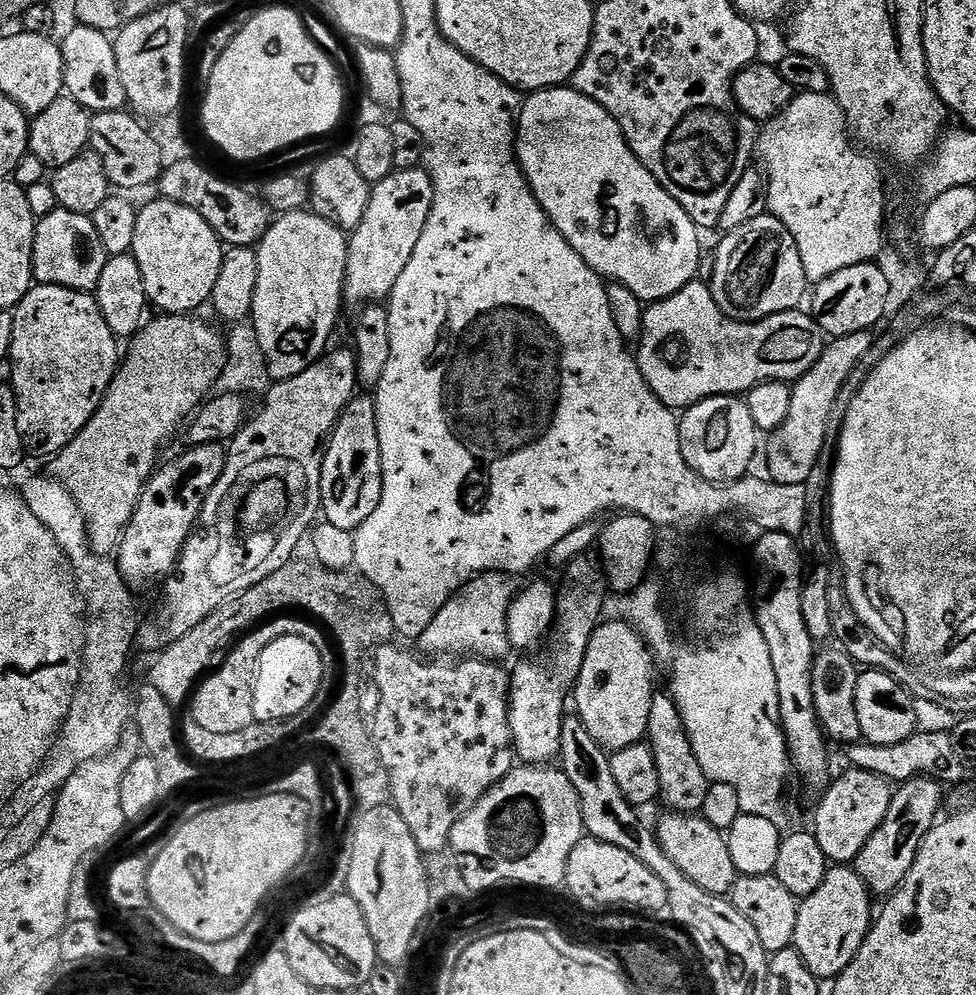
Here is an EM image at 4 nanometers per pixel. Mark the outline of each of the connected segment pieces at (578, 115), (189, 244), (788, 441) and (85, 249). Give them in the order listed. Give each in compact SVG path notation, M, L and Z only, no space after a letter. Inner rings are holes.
M571 86L541 88L533 91L529 96L532 97L529 100L527 97L521 103L516 121L516 162L523 170L534 198L538 198L542 210L550 218L553 226L560 231L562 238L566 238L566 242L570 242L570 246L574 246L574 250L578 250L578 254L582 254L584 261L601 278L626 286L638 299L645 302L664 300L666 297L674 295L678 290L682 290L692 280L697 279L699 272L696 271L700 268L701 229L697 228L696 223L690 218L690 214L686 214L686 210L682 210L682 206L678 206L678 202L674 202L674 198L670 198L670 194L656 181L654 174L650 174L650 170L646 170L646 166L642 166L639 158L630 150L630 146L614 117L601 104L594 102L594 98L577 92Z
M156 198L153 204L141 207L138 211L138 226L134 226L134 242L130 255L138 262L138 270L142 270L142 282L146 286L148 303L164 314L192 314L195 308L209 303L214 290L214 282L218 282L218 270L222 270L225 245L216 231L190 206L182 206L178 202L170 202Z
M871 331L855 332L835 337L825 347L824 353L792 384L790 410L786 413L786 422L778 430L767 433L768 472L775 484L782 486L807 485L812 471L820 464L820 455L824 452L824 443L828 440L828 423L832 420L832 411L836 403L841 403L842 388L858 362L862 361L872 346L874 336Z
M57 206L50 214L37 219L32 259L32 275L36 284L92 292L98 286L98 278L102 278L108 258L108 251L102 246L102 238L98 238L98 230L94 230L90 216L74 214Z

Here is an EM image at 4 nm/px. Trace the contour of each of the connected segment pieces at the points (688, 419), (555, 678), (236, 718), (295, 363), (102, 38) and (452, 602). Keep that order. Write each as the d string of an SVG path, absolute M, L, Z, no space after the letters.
M711 396L692 405L679 417L682 458L702 478L715 484L741 480L753 471L758 433L750 418L747 399L735 396Z
M589 554L574 558L567 568L563 569L564 576L558 583L559 592L556 598L556 622L554 635L551 637L552 656L545 660L524 660L510 672L512 690L508 693L508 713L510 714L510 730L512 731L512 746L517 757L520 756L525 765L544 766L555 761L560 755L562 742L562 726L566 709L564 703L569 703L576 687L576 679L582 670L582 662L586 654L586 646L590 642L592 632L602 622L600 616L604 612L604 595L609 595L610 589L604 579L604 563L599 555Z
M280 614L243 633L231 645L230 651L232 653L229 656L227 653L219 661L215 671L205 675L199 681L198 687L190 697L190 705L192 704L191 723L203 726L204 729L210 730L214 734L235 734L236 731L246 730L246 726L255 724L254 686L256 685L258 662L262 656L262 650L266 650L266 646L270 646L270 642L278 642L278 638L283 636L293 636L294 638L302 638L306 642L314 642L314 650L318 650L324 663L323 691L335 693L342 680L342 664L338 659L337 649L330 639L329 633L319 623L313 622L311 619L301 618L296 614Z
M311 210L286 212L277 215L269 223L267 230L264 232L264 237L260 239L260 243L256 248L256 257L258 258L258 286L254 290L254 306L252 307L250 323L257 332L258 345L261 346L261 353L268 365L268 373L271 379L278 381L294 378L294 374L302 374L302 370L306 370L312 364L315 364L317 360L321 359L329 347L328 339L331 338L332 331L336 328L336 319L340 316L340 304L343 305L345 303L344 279L346 278L346 262L348 261L348 236L341 228L334 226L326 218L317 216Z
M77 23L59 41L64 59L64 92L71 96L90 114L118 112L127 105L126 86L118 74L118 58L113 37L106 32L90 29Z
M488 574L473 576L470 583L456 591L420 635L419 647L424 647L428 654L467 654L472 658L503 661L503 656L510 652L507 615L500 611L484 616L484 592L491 590L492 580Z

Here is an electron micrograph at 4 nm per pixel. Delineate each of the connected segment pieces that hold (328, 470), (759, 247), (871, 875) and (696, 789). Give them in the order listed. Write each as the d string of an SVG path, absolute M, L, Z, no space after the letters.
M357 395L352 401L344 407L344 413L341 414L336 428L332 432L332 437L328 439L328 449L324 452L324 465L322 466L322 482L320 483L320 506L322 516L327 523L340 527L341 530L355 533L358 526L362 526L362 522L366 522L366 518L370 518L370 514L374 514L374 510L378 510L378 502L382 498L382 462L380 461L380 447L378 446L378 426L376 425L376 401L371 395Z
M771 214L754 218L746 226L727 233L716 248L710 287L714 302L731 320L751 322L765 320L774 314L791 312L805 303L810 292L804 259L794 242L794 234Z
M926 776L908 780L893 791L890 810L886 810L882 826L878 826L874 834L870 834L870 842L862 846L854 862L856 873L860 875L873 897L891 896L900 887L906 874L910 874L910 866L914 866L914 858L918 858L918 850L926 834L938 823L938 817L941 815L940 803L944 800L943 791L945 792L945 789L940 781L930 780Z
M653 691L646 742L654 750L654 760L658 762L660 800L668 807L665 809L676 814L699 813L706 802L710 781L698 763L697 756L694 755L694 746L690 746L682 714L674 698L667 691Z

